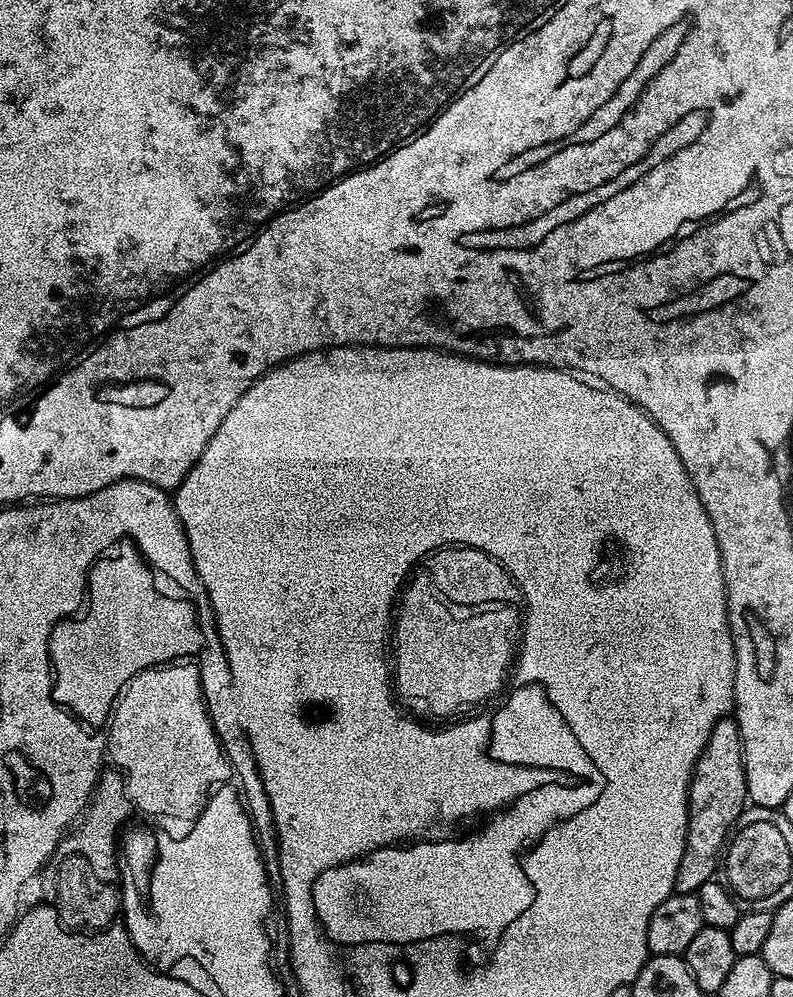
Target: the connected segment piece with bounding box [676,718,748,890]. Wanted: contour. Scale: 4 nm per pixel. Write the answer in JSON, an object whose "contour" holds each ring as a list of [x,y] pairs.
{"contour":[[[725,718],[710,732],[692,772],[692,785],[688,791],[686,850],[682,850],[682,866],[678,866],[677,889],[697,890],[717,875],[730,833],[735,829],[736,820],[744,813],[747,800],[742,734],[735,719]]]}

